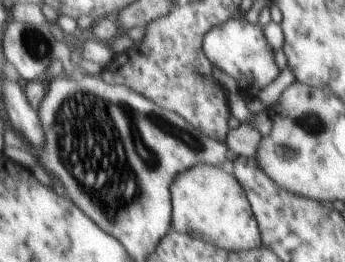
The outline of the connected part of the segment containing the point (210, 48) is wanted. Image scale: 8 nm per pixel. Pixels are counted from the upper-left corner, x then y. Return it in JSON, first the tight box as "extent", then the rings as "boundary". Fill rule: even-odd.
{"extent":[203,16,278,99],"boundary":[[[234,16],[216,25],[203,36],[203,53],[211,62],[212,67],[220,71],[225,79],[236,82],[237,91],[243,99],[256,98],[260,87],[266,87],[270,81],[276,79],[278,67],[274,65],[268,44],[263,38],[261,27],[246,23],[244,17]]]}

